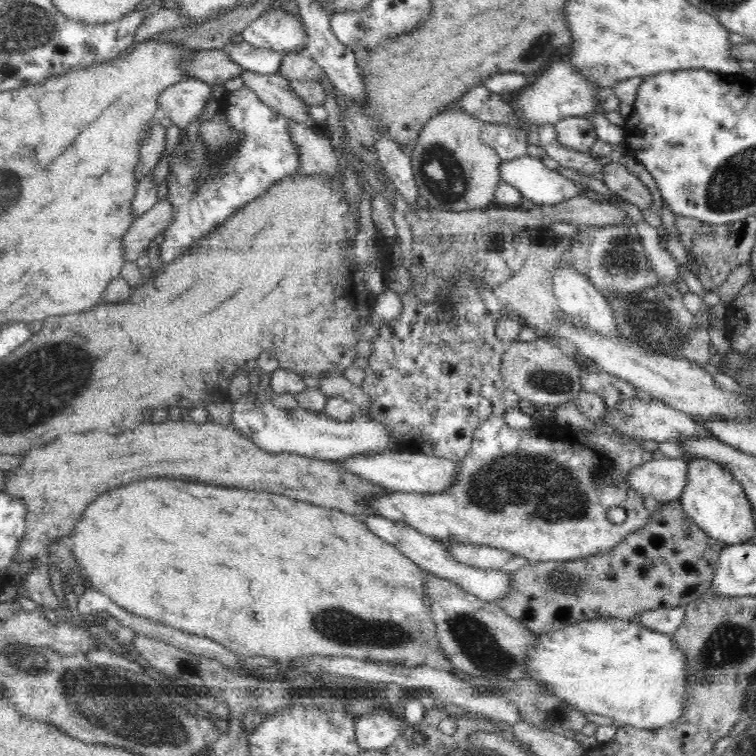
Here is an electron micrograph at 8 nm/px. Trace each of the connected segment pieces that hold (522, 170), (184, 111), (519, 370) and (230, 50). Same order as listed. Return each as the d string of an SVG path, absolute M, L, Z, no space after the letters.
M531 156L502 162L500 168L502 181L515 186L528 200L539 205L558 204L580 196L583 183L576 184L556 170L547 168L544 160Z
M184 78L165 88L158 95L160 115L170 117L171 122L182 130L196 120L212 95L212 84L199 78Z
M545 336L534 342L507 343L501 359L501 376L505 386L514 392L518 399L528 401L536 405L536 408L559 407L574 401L583 391L579 366L556 345L552 346Z
M246 41L241 43L226 43L223 51L230 60L246 69L247 71L259 72L260 74L276 75L282 64L282 52L256 48Z

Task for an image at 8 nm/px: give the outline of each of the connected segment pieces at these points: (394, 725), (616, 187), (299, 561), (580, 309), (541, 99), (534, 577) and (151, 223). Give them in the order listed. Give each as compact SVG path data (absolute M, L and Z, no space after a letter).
M401 711L370 712L355 717L355 737L363 750L385 750L411 727Z
M612 161L601 169L600 178L612 192L640 210L649 209L652 205L650 190L626 166Z
M149 478L114 487L98 496L82 513L69 535L69 541L72 543L71 551L79 572L94 589L106 594L114 603L135 615L160 621L182 632L214 640L238 654L270 657L279 661L299 659L304 655L352 656L355 659L396 663L407 667L428 665L454 672L453 664L450 664L442 654L424 652L438 646L434 622L428 616L431 602L427 597L423 581L429 573L400 554L396 547L370 532L362 519L355 515L266 491L216 486L180 479Z
M564 265L554 268L551 282L553 282L553 293L558 299L559 308L567 315L567 320L570 320L570 323L596 333L622 337L617 331L615 314L607 298L584 275L572 267Z
M568 60L553 62L546 68L536 81L528 84L524 90L510 98L510 107L516 119L526 119L532 125L552 123L555 125L564 117L585 116L586 113L595 111L596 97L606 98L606 91L593 86L585 76L579 74L574 65Z
M672 500L659 506L644 528L626 536L606 554L594 554L580 560L529 561L526 566L513 572L510 590L496 603L510 618L522 622L530 632L538 635L562 630L579 620L602 617L632 620L643 610L684 607L708 594L720 551L725 545L707 535L688 518L680 500Z
M168 199L159 200L148 212L138 217L122 237L124 258L135 262L146 254L148 244L169 227L175 210Z

